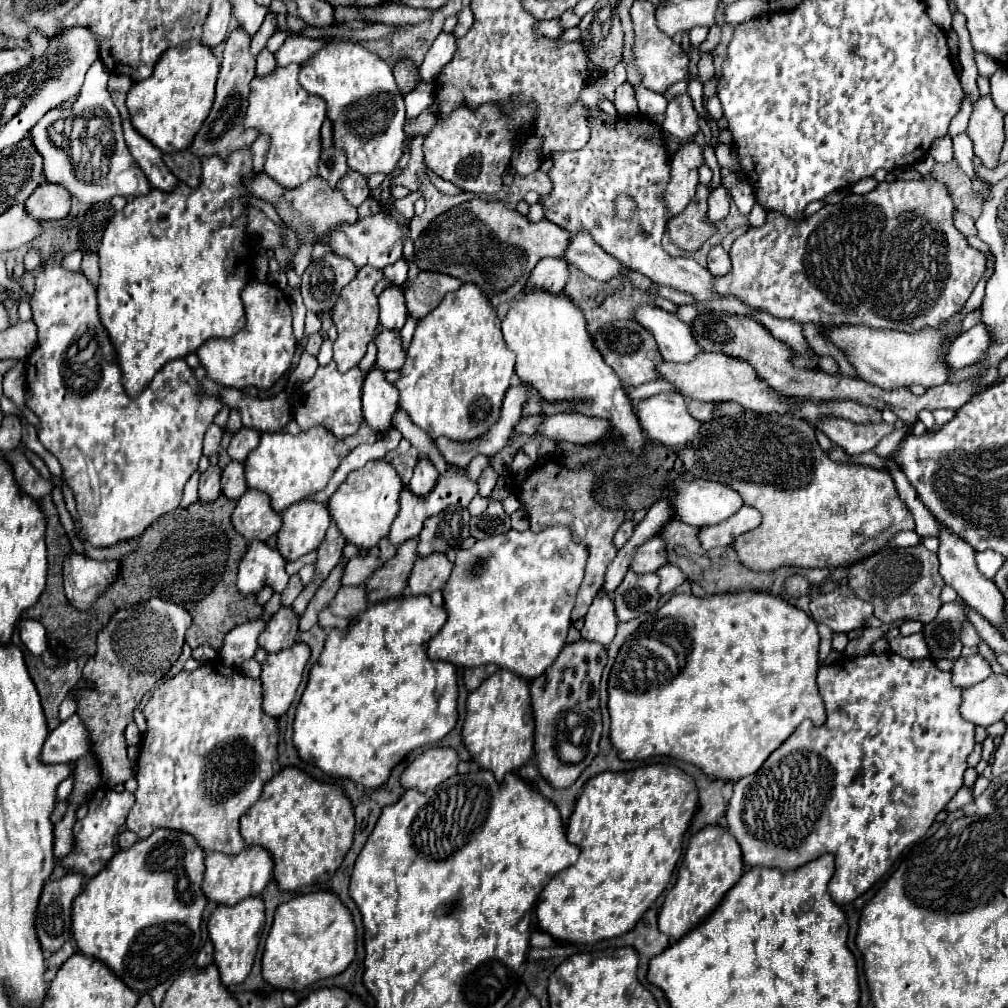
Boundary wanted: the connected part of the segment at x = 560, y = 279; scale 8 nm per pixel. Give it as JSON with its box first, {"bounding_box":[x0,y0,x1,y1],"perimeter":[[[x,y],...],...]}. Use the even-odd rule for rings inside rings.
{"bounding_box":[525,257,569,293],"perimeter":[[[545,257],[535,265],[525,291],[541,289],[547,293],[561,293],[565,287],[565,279],[569,277],[569,265],[557,257]]]}

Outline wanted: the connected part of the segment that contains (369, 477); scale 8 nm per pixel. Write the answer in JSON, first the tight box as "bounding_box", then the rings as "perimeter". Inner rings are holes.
{"bounding_box":[327,461,403,549],"perimeter":[[[369,461],[365,467],[347,475],[339,489],[329,497],[327,509],[347,543],[357,545],[359,549],[371,549],[389,533],[389,527],[399,511],[401,491],[403,483],[387,461]]]}

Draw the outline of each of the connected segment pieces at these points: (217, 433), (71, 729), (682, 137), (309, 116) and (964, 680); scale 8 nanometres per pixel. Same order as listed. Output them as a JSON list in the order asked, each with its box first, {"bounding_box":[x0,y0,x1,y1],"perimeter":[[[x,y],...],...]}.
[{"bounding_box":[203,423,223,457],"perimeter":[[[215,423],[207,429],[207,433],[205,433],[205,443],[203,443],[203,453],[205,453],[207,457],[211,457],[213,453],[219,453],[221,435],[223,435],[223,429],[217,427]]]},{"bounding_box":[41,715,89,763],"perimeter":[[[77,715],[59,723],[43,743],[41,763],[75,763],[89,753],[89,737]]]},{"bounding_box":[663,95,701,143],"perimeter":[[[679,95],[667,105],[663,129],[673,139],[685,143],[685,141],[691,141],[699,133],[701,129],[699,121],[701,119],[699,119],[699,113],[695,111],[693,99],[689,95]]]},{"bounding_box":[243,65,327,187],"perimeter":[[[299,65],[277,67],[267,77],[255,77],[251,81],[249,107],[243,119],[245,129],[257,129],[271,139],[265,157],[265,173],[281,187],[299,187],[307,179],[317,175],[317,163],[321,155],[319,129],[327,117],[325,103],[319,97],[309,95],[297,81]]]},{"bounding_box":[951,655,991,687],"perimeter":[[[971,655],[971,657],[959,657],[951,669],[953,683],[957,687],[971,687],[991,675],[989,663],[981,655]]]}]

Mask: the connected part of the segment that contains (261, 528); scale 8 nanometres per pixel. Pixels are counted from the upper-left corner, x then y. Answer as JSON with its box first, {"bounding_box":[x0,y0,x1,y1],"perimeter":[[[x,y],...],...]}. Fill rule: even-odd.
{"bounding_box":[231,489,281,541],"perimeter":[[[247,489],[239,497],[231,521],[247,541],[265,541],[281,527],[281,515],[271,509],[269,497],[255,489]]]}

